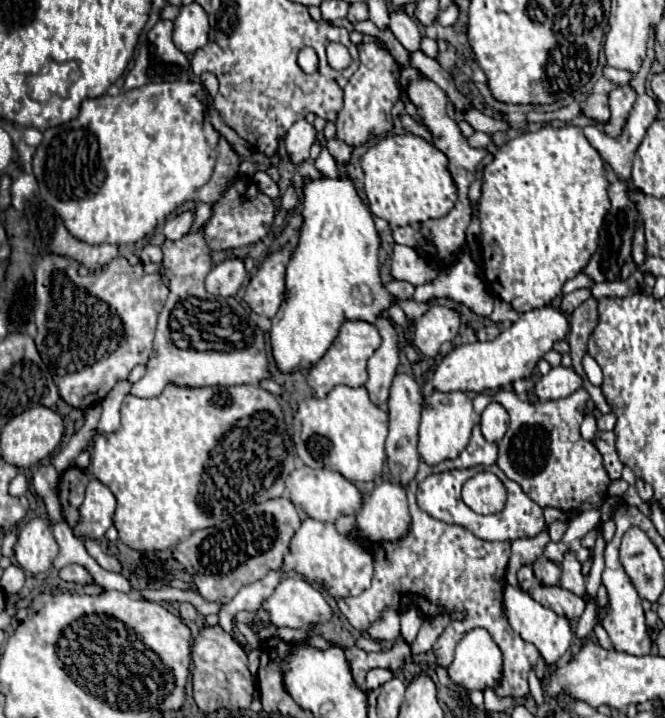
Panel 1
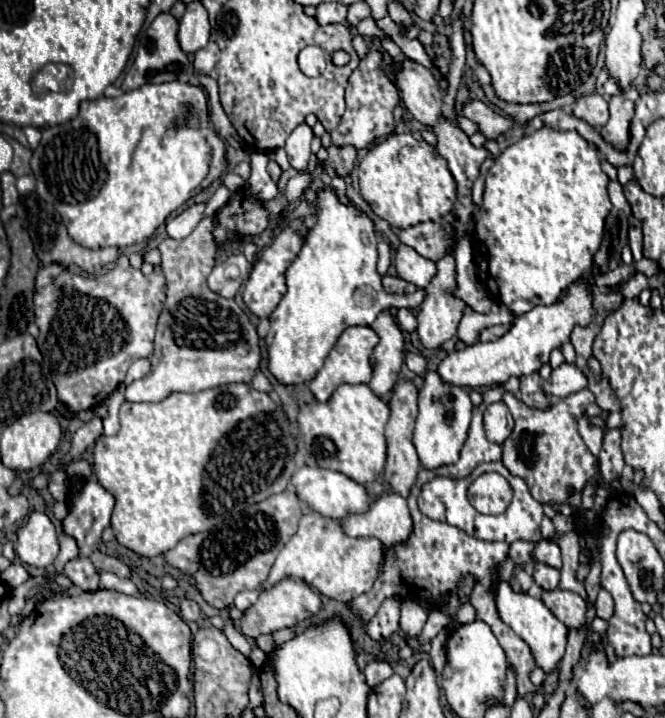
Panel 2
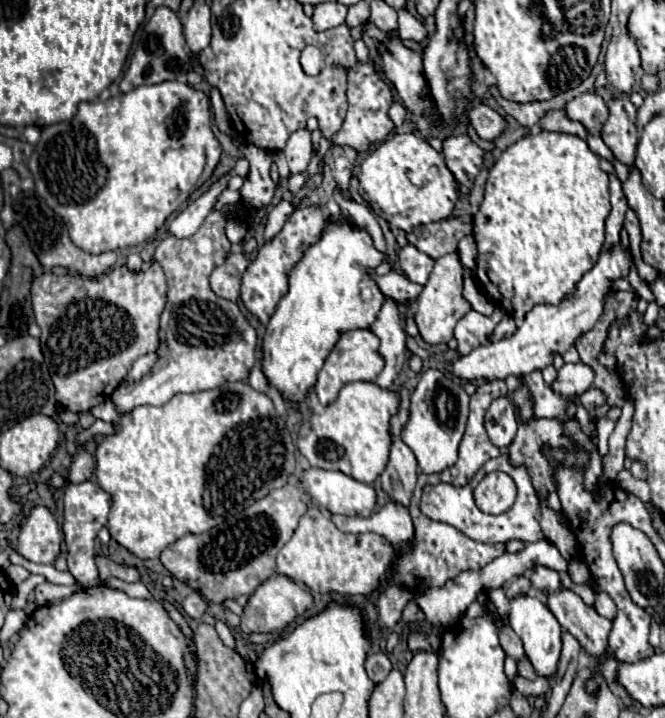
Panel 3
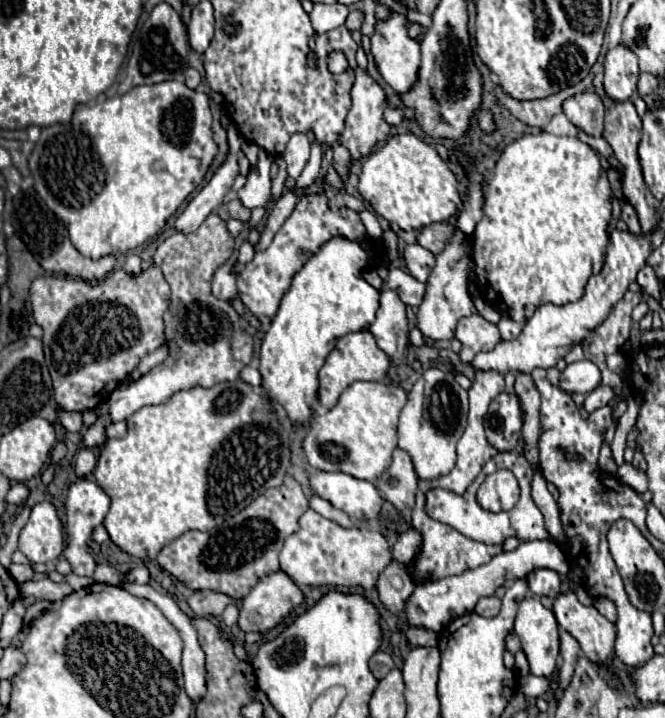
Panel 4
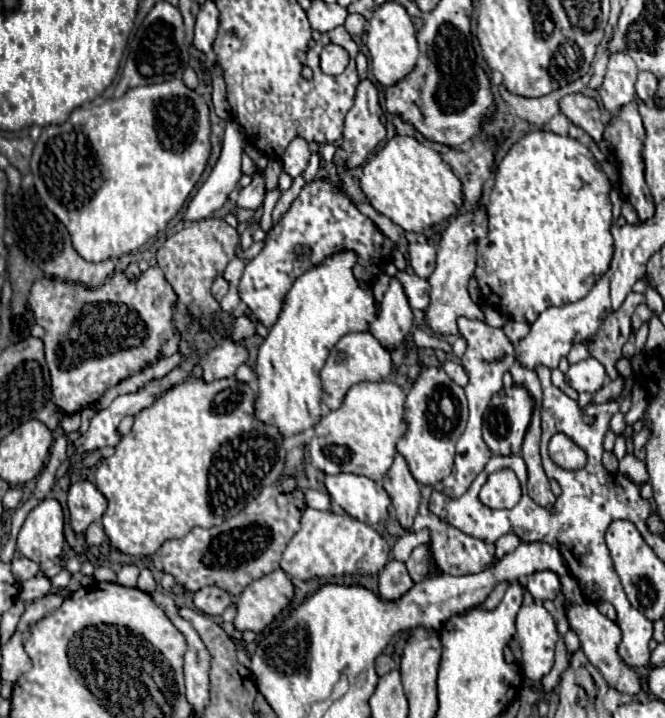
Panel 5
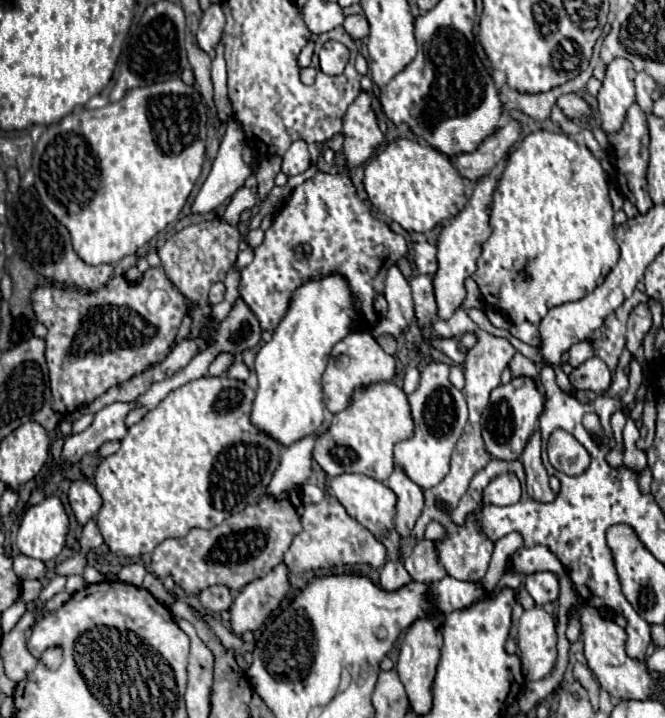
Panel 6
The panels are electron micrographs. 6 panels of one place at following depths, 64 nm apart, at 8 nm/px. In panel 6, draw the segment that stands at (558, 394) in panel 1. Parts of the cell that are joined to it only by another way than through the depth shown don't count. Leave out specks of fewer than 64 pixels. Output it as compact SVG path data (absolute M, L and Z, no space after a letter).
M588 358L570 374L570 384L574 390L592 390L596 394L602 394L612 382L612 372L608 366L598 358Z

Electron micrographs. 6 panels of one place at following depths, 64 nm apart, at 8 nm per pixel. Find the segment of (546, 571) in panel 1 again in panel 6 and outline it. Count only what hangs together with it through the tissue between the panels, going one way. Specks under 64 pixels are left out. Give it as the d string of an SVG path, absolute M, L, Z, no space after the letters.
M536 572L526 576L526 590L538 606L558 598L558 578L552 572Z

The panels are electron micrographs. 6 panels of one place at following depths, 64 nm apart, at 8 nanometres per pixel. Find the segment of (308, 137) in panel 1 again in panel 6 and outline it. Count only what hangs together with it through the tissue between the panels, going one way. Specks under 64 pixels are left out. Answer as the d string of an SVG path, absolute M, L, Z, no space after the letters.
M304 140L292 142L288 152L282 156L282 172L286 176L298 176L310 166L310 154L308 154L308 144Z

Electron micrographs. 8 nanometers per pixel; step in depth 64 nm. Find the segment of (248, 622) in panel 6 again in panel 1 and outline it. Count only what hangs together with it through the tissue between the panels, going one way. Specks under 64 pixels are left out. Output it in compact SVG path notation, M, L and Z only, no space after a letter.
M300 576L282 578L262 608L268 610L272 624L278 628L302 628L332 620L332 608L322 592Z

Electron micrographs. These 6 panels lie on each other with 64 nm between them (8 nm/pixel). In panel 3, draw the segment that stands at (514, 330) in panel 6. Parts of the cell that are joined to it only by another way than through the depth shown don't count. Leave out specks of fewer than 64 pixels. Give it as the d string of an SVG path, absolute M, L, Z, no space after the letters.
M508 316L508 318L504 318L504 320L494 328L490 340L496 342L496 340L500 340L500 338L506 338L506 336L510 336L514 330L516 330L516 324L514 324L514 320Z

